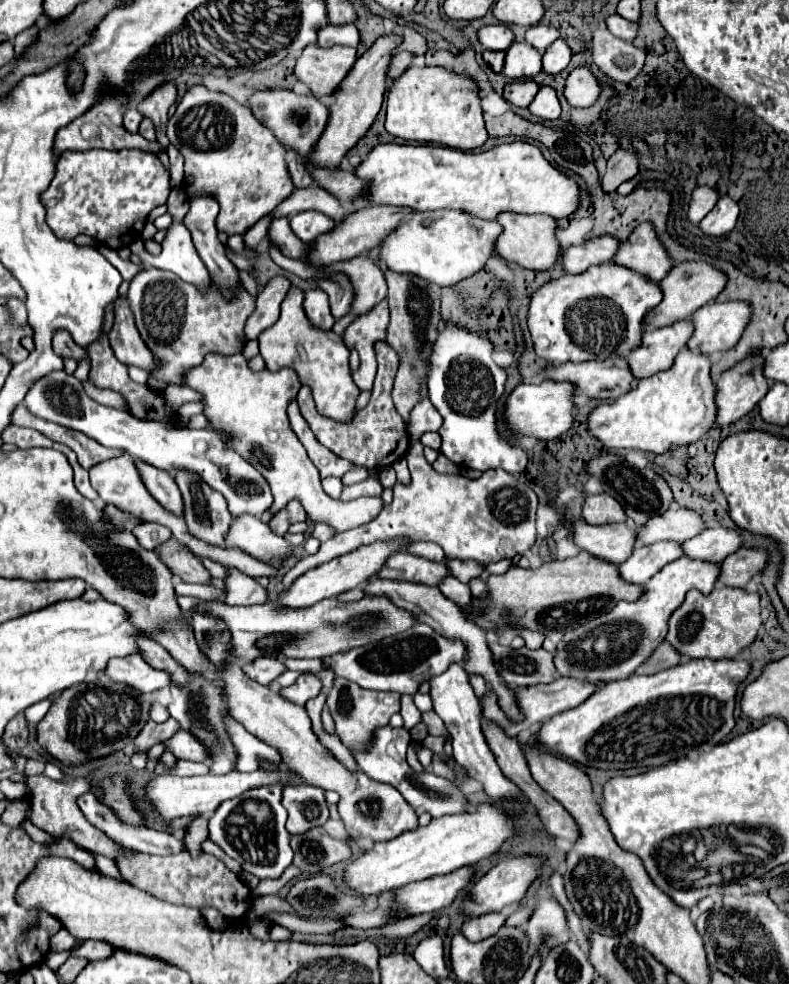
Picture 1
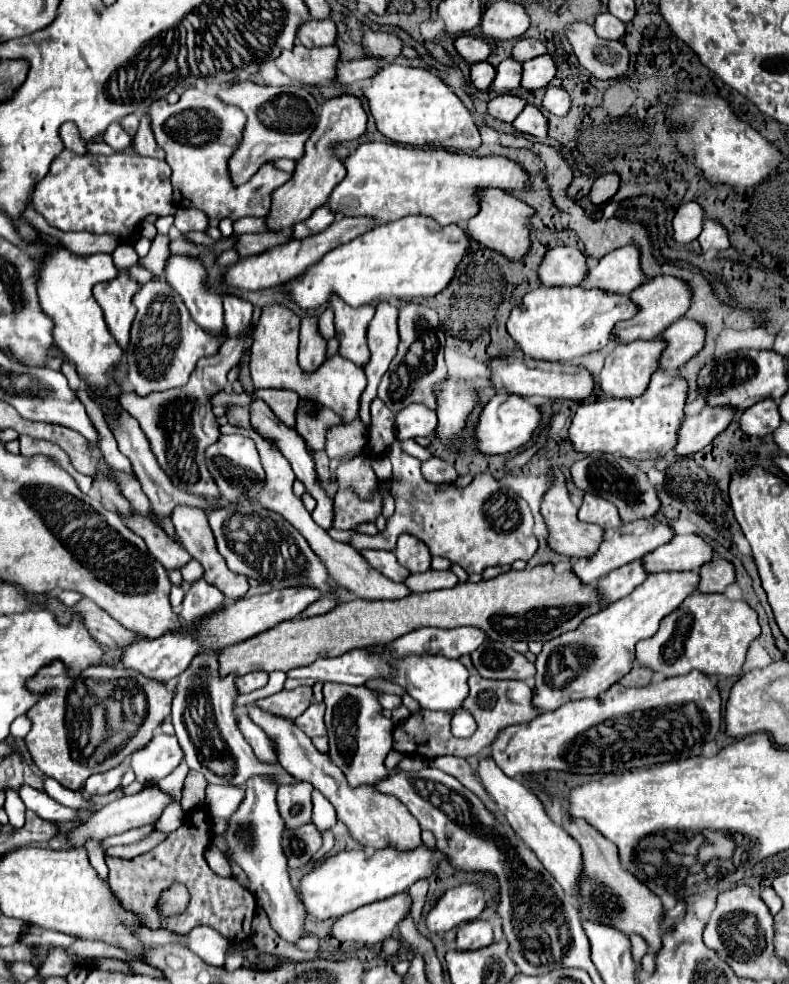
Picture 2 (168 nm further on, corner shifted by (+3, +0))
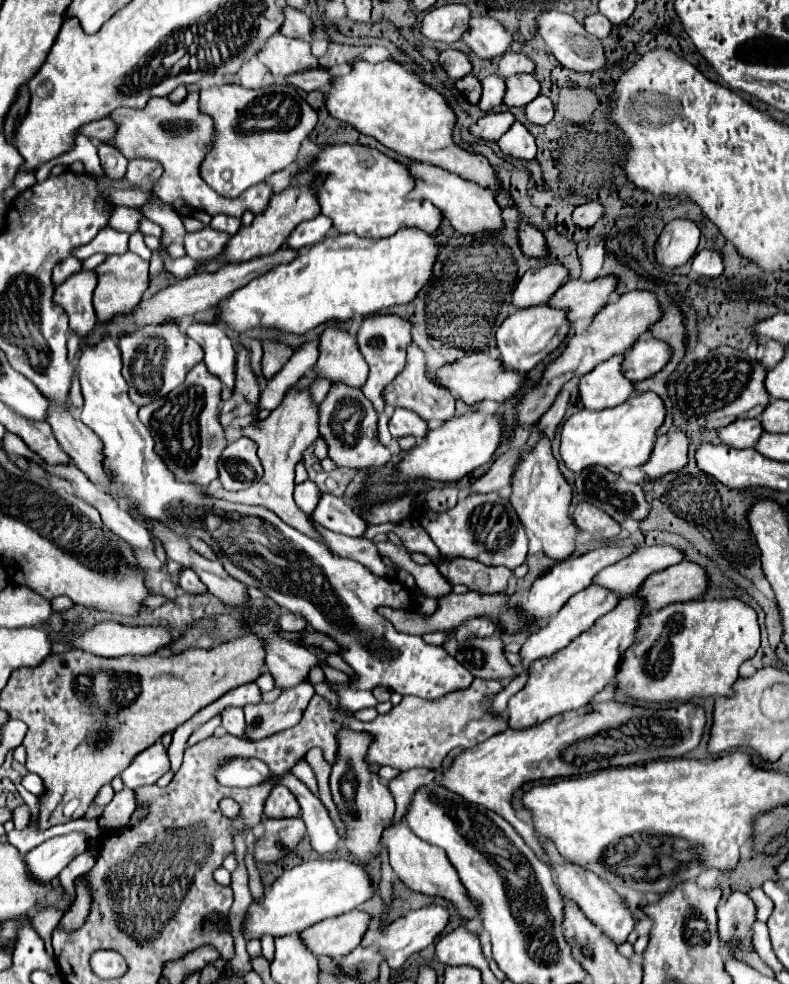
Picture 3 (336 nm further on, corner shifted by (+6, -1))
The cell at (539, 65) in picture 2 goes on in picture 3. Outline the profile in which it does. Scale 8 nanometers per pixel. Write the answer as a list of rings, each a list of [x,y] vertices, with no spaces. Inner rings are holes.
[[[518,74],[506,80],[506,94],[504,104],[508,108],[520,108],[532,102],[540,94],[540,84],[534,78],[534,74]]]

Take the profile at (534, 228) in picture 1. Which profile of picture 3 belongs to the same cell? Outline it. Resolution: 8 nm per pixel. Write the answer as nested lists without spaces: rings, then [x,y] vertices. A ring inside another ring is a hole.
[[[410,162],[408,170],[410,170],[412,178],[416,180],[410,198],[428,200],[434,206],[438,206],[442,216],[446,220],[450,220],[450,224],[456,232],[460,232],[460,234],[478,234],[478,232],[484,232],[484,230],[490,230],[490,232],[500,230],[502,210],[496,204],[496,198],[488,188],[476,186],[474,182],[460,178],[458,174],[452,174],[444,168],[438,168],[438,166],[426,164],[426,162]]]

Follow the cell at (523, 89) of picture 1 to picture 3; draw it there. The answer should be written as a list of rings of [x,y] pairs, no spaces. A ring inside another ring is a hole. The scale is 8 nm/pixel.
[[[510,112],[486,114],[484,118],[480,118],[478,122],[474,122],[470,126],[470,134],[476,136],[476,138],[482,138],[482,140],[498,142],[500,136],[510,130],[512,124],[514,124],[514,116]]]

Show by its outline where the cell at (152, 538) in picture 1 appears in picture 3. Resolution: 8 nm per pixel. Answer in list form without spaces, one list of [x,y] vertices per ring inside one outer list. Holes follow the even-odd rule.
[[[290,388],[288,394],[284,396],[282,404],[276,410],[272,410],[268,414],[268,418],[260,420],[256,426],[242,428],[242,434],[252,438],[258,444],[258,456],[260,456],[262,466],[264,466],[264,478],[256,486],[252,486],[248,490],[240,490],[236,494],[226,492],[226,490],[208,492],[208,494],[216,496],[216,498],[230,500],[230,502],[264,506],[264,508],[272,510],[274,514],[278,514],[292,528],[296,528],[296,530],[320,540],[320,536],[314,530],[310,518],[294,504],[294,498],[292,498],[294,466],[302,458],[302,452],[318,438],[318,414],[316,414],[316,410],[318,410],[318,406],[312,402],[310,390],[294,390],[294,388]]]

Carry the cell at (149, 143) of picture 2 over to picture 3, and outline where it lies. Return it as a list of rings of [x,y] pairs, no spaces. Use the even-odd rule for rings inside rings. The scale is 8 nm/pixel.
[[[132,160],[128,162],[128,172],[126,178],[132,182],[134,188],[148,190],[162,174],[162,166],[152,160]]]

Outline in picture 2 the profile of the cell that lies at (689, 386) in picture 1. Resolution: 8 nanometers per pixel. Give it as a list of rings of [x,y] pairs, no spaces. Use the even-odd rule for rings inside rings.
[[[657,369],[651,375],[647,391],[639,397],[625,399],[601,399],[593,403],[581,403],[575,411],[573,423],[569,427],[569,439],[575,451],[581,453],[617,453],[629,459],[657,459],[673,451],[679,425],[685,417],[683,407],[689,395],[687,379],[677,373],[665,373]]]

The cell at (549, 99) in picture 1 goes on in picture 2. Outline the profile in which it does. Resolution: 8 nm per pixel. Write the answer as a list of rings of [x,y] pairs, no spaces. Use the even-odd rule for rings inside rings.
[[[529,103],[521,113],[519,117],[513,121],[513,125],[521,131],[521,133],[529,133],[533,137],[537,137],[539,141],[543,141],[547,137],[547,129],[549,129],[549,123],[547,123],[547,117],[541,113],[541,109],[533,103]]]

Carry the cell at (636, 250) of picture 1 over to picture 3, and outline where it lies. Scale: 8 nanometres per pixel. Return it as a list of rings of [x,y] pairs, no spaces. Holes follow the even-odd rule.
[[[606,276],[592,282],[570,280],[556,290],[556,294],[548,300],[548,306],[564,310],[570,324],[582,318],[592,318],[614,294],[616,278]]]

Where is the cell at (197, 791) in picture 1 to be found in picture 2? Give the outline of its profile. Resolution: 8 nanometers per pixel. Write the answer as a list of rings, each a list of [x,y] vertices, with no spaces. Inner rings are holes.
[[[157,785],[143,787],[139,793],[135,793],[135,795],[123,795],[121,799],[117,799],[117,801],[105,805],[103,809],[99,809],[97,813],[93,813],[83,825],[79,825],[79,827],[69,835],[69,837],[71,837],[71,843],[73,843],[73,845],[85,845],[85,841],[87,841],[89,837],[101,841],[101,839],[105,839],[105,837],[125,833],[125,831],[129,831],[129,829],[133,829],[133,827],[143,827],[143,825],[155,823],[155,821],[161,817],[163,809],[165,809],[167,805],[171,805],[171,803],[173,803],[173,797],[171,797],[169,793],[165,793],[165,791],[161,791]]]

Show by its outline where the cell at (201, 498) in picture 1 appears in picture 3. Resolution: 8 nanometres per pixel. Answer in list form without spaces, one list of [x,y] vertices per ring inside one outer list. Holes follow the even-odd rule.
[[[196,364],[184,382],[184,388],[172,390],[168,396],[154,400],[148,406],[142,406],[138,416],[140,422],[150,430],[156,440],[156,452],[168,462],[168,468],[182,482],[194,482],[206,488],[216,476],[216,464],[220,460],[222,450],[226,448],[224,428],[218,422],[220,412],[220,390],[222,384],[216,376],[212,376],[206,366]]]

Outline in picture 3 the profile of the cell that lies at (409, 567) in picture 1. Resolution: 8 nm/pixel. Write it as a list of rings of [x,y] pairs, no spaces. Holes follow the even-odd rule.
[[[314,524],[314,528],[318,530],[318,534],[322,536],[324,544],[340,558],[350,558],[350,560],[356,560],[360,564],[364,564],[366,568],[370,568],[372,572],[376,572],[378,576],[384,576],[384,578],[394,578],[396,572],[392,568],[388,568],[382,560],[380,560],[380,554],[376,550],[376,544],[372,540],[366,540],[366,538],[348,538],[348,536],[340,536],[340,534],[334,534],[326,528],[320,528],[320,524]]]

